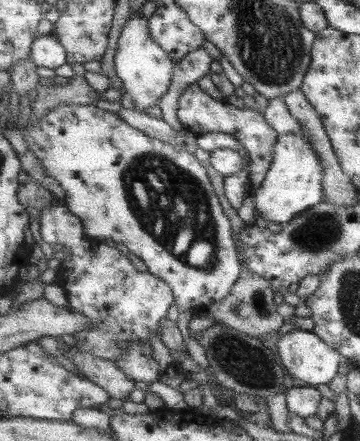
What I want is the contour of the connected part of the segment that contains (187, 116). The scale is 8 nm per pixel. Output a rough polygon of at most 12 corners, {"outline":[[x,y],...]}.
{"outline":[[197,84],[177,116],[197,136],[228,133],[251,158],[251,187],[273,165],[277,130],[256,106],[239,109]]}

